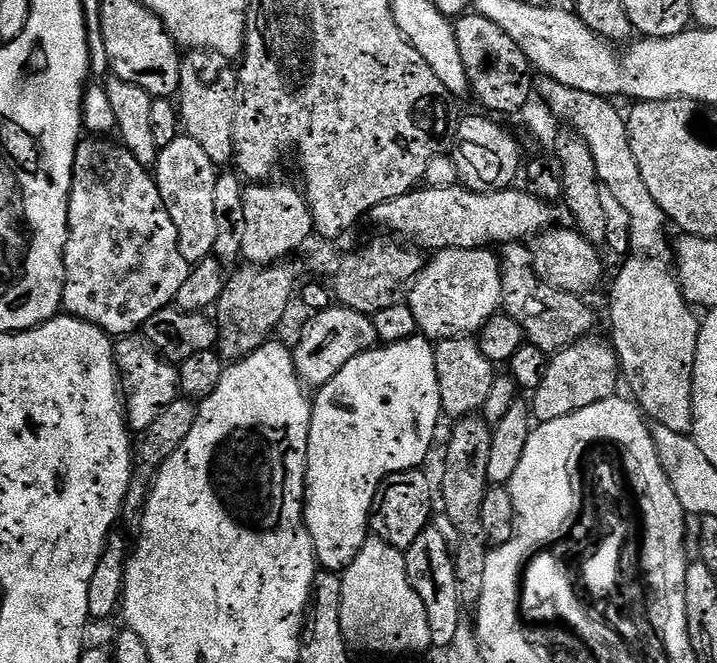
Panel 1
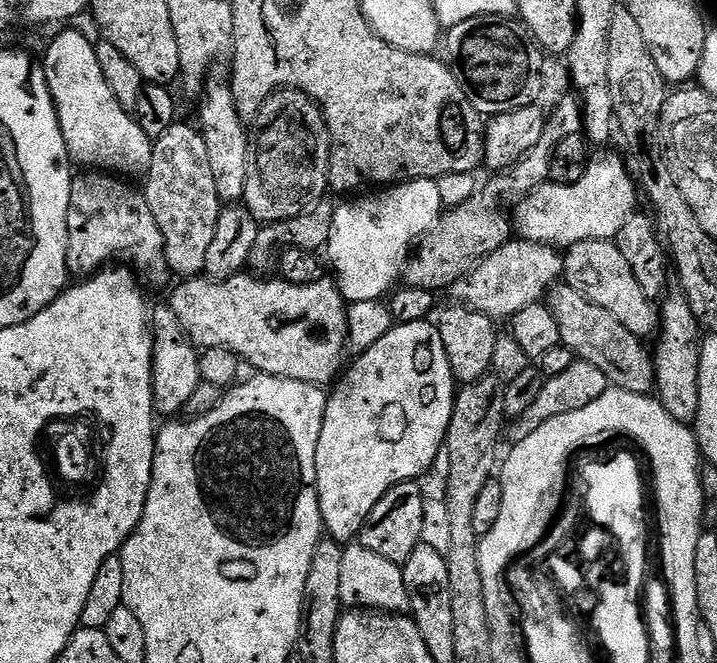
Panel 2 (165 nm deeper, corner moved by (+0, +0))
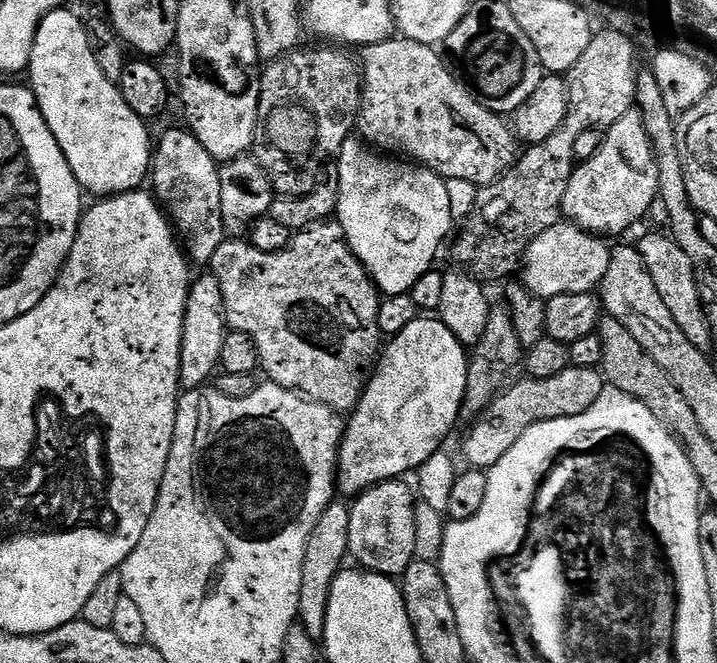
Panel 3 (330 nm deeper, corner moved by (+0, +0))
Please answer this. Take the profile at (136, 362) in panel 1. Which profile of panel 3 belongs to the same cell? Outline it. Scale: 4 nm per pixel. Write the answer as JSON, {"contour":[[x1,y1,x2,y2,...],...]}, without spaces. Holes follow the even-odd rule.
{"contour":[[205,274,197,284,195,281,188,290,188,305,182,334,182,358,180,359,181,389,191,390,205,387,217,375,225,331,222,286,216,281,215,276]]}

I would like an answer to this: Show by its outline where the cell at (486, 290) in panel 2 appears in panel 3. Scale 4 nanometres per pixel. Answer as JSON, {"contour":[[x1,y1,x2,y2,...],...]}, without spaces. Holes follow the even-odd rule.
{"contour":[[574,222,550,226,526,250,522,261,522,282,541,300,547,302,558,294,595,293,610,264,612,248,601,237,583,230]]}

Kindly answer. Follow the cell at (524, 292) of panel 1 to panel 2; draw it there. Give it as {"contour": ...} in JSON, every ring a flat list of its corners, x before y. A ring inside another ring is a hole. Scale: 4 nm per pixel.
{"contour":[[563,282,557,283,549,291,546,303,548,309,554,314,554,318,558,318,560,342,570,349,577,360,585,360,590,362,590,366,598,366,598,370,602,370,602,374,606,374,611,387,630,390,630,394,642,394,643,396,649,395,655,389,655,365,649,349,647,352,640,345,643,344,641,337,630,334,630,330,626,330,626,326,622,326,622,322,618,322,618,318,614,318,614,314,610,310,602,310,602,306,590,302,582,294,578,294,578,290,574,290]]}

